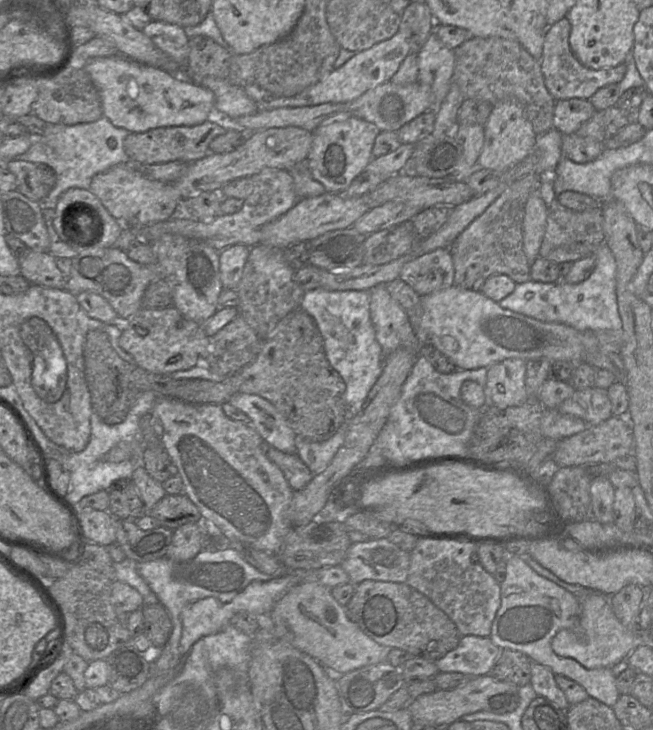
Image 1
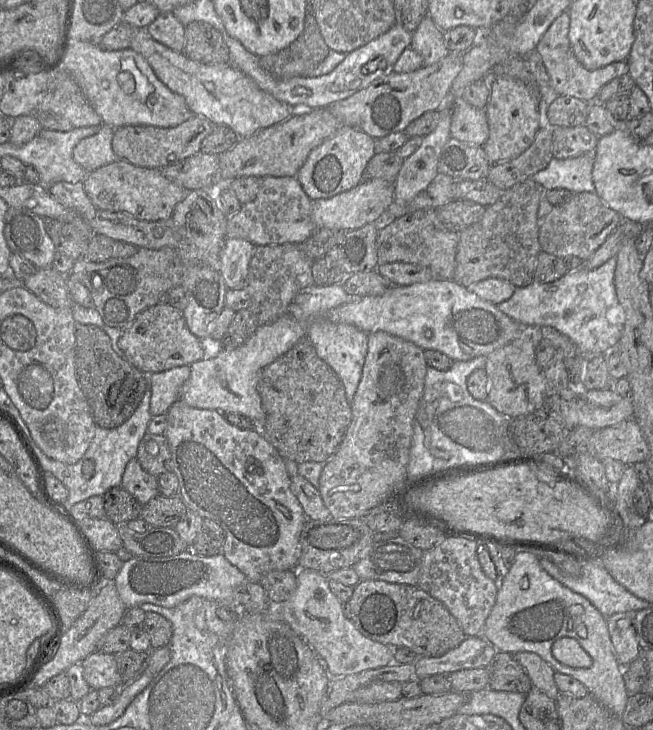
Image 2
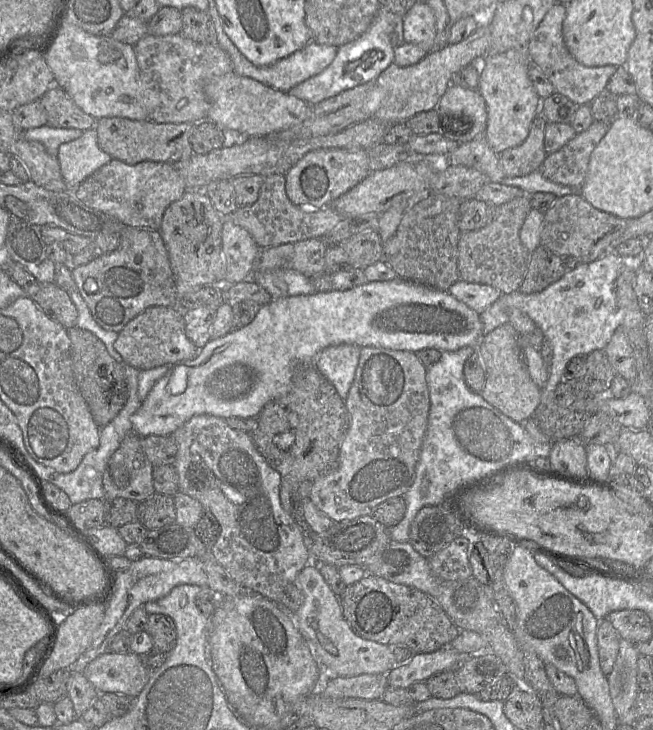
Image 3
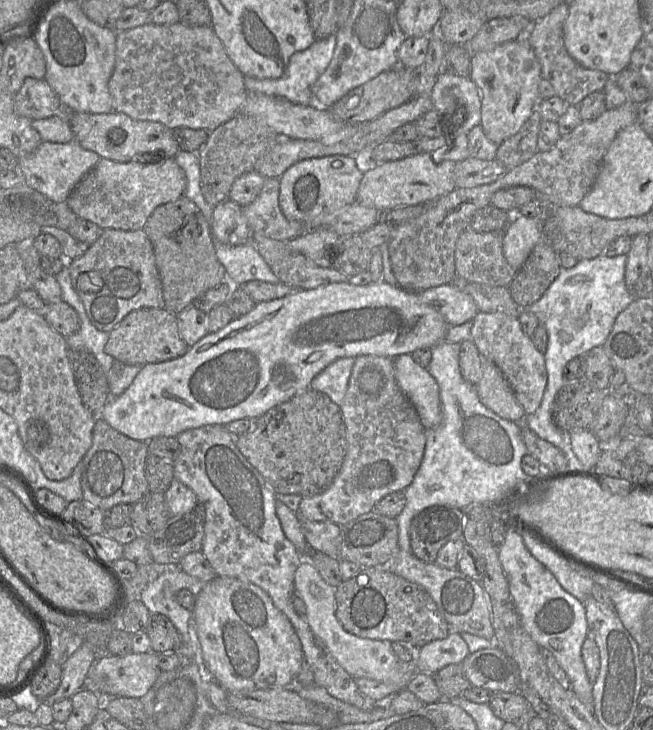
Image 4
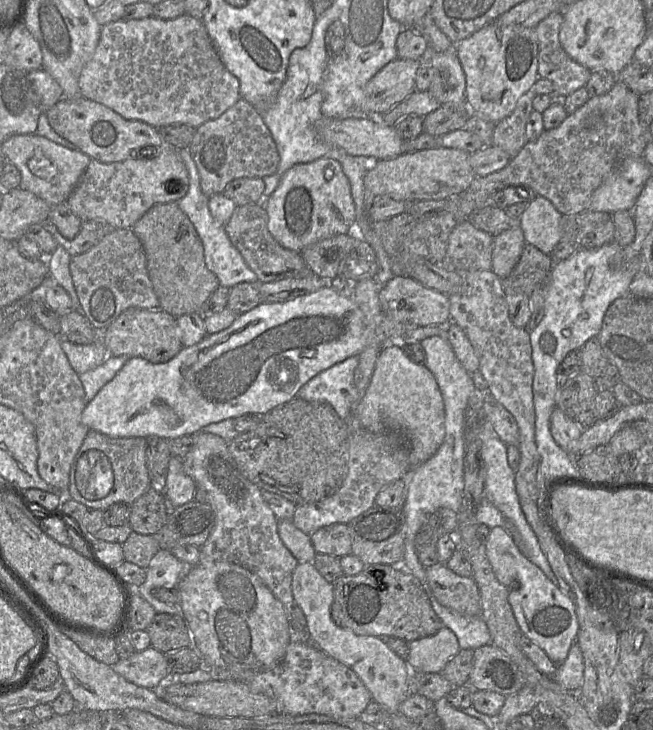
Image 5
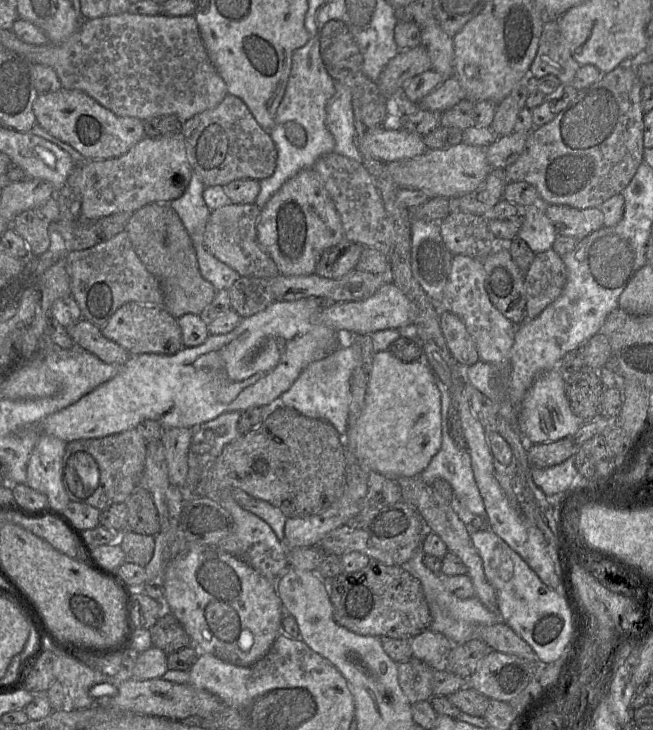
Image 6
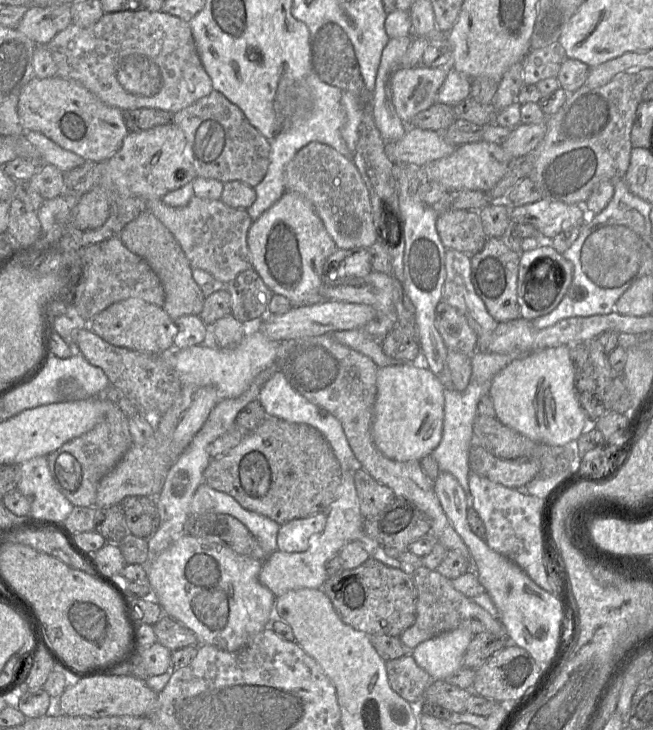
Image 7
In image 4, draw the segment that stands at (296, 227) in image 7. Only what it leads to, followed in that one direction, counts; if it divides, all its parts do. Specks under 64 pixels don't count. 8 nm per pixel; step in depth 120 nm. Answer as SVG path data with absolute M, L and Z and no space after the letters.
M333 155L333 156L324 156L321 158L311 158L302 160L293 166L291 166L284 174L280 177L280 193L279 193L279 205L282 213L289 220L295 221L306 221L310 218L316 217L320 214L337 212L357 201L357 192L359 189L360 182L363 178L364 173L360 171L357 167L356 160L353 156L344 156L344 155Z

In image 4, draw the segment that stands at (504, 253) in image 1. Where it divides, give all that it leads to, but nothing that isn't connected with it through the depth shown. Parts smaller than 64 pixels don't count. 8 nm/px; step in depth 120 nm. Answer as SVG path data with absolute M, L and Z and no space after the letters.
M465 229L458 237L455 249L456 276L471 282L491 286L508 287L514 278L515 271L503 254L503 239L505 229L490 232L476 232Z

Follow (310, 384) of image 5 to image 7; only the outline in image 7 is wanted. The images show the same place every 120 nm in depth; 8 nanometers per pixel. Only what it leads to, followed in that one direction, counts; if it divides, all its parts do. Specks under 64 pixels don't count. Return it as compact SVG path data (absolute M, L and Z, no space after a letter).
M275 371L263 384L258 401L260 401L266 415L269 417L277 417L292 423L304 423L316 428L329 443L340 463L342 472L347 470L355 472L361 467L348 443L341 422L334 415L322 410L295 391L281 371Z

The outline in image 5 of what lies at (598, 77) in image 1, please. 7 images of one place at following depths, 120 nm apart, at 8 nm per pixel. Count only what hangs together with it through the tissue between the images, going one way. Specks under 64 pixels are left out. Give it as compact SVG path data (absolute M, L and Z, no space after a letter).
M563 11L549 14L534 28L538 44L538 78L552 82L555 99L562 98L585 86L591 71L572 60L562 48L559 30Z

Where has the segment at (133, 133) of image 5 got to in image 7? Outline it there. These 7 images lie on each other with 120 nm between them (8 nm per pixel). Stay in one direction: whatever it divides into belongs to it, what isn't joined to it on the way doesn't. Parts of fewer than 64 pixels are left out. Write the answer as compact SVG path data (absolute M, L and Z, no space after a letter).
M58 75L49 78L34 76L19 94L17 113L25 131L39 132L86 161L108 160L121 148L125 136L130 132L123 119L123 110L107 105L80 83Z

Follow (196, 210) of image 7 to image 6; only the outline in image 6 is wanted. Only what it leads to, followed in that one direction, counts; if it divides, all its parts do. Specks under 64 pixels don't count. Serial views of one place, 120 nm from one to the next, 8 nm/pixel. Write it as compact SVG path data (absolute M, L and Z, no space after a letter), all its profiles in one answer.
M229 203L211 211L204 234L206 249L242 277L271 279L279 274L278 268L257 239L257 222L262 209L253 204Z

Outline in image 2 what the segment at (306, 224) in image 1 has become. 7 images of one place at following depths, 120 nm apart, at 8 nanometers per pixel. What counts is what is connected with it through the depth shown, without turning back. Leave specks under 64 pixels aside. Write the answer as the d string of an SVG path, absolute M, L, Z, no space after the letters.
M384 179L361 181L354 188L328 199L312 201L312 218L317 228L348 231L376 223L394 200L394 184Z

